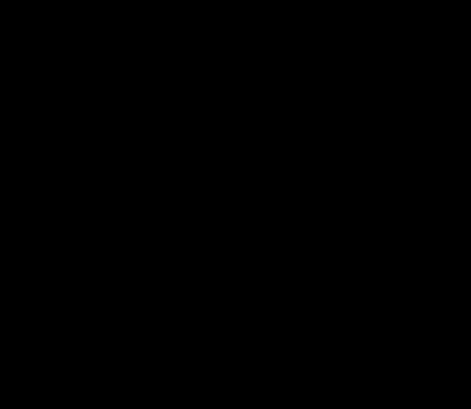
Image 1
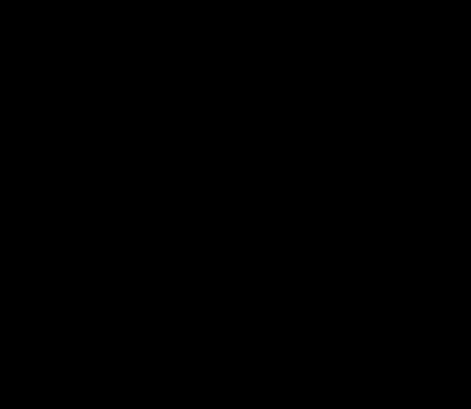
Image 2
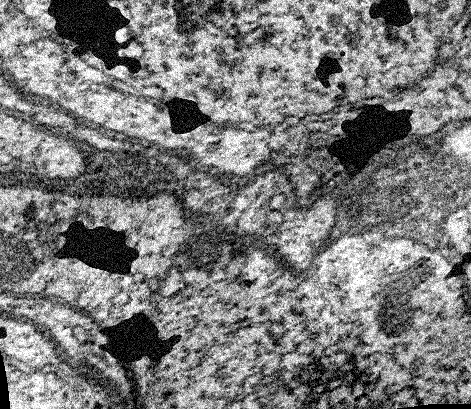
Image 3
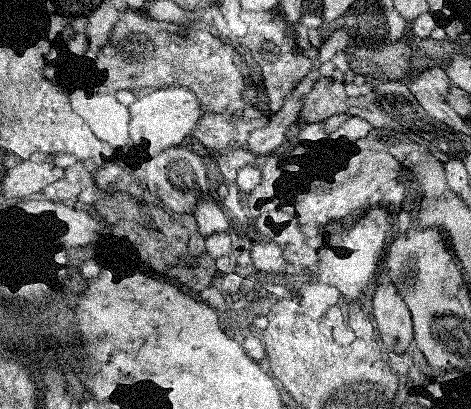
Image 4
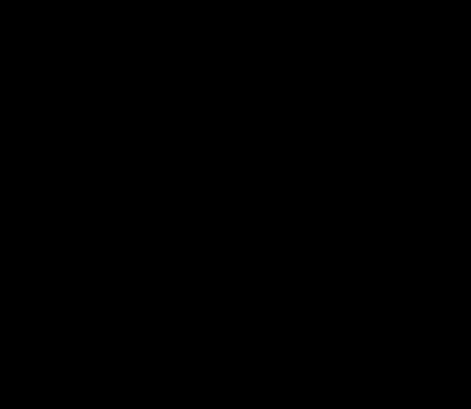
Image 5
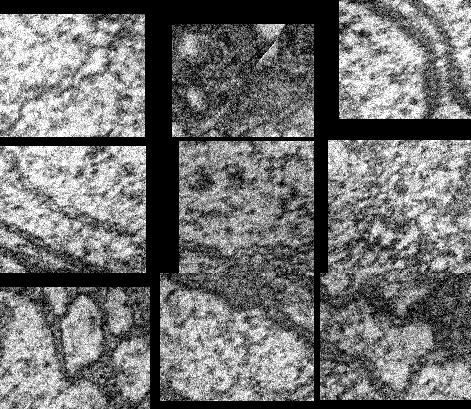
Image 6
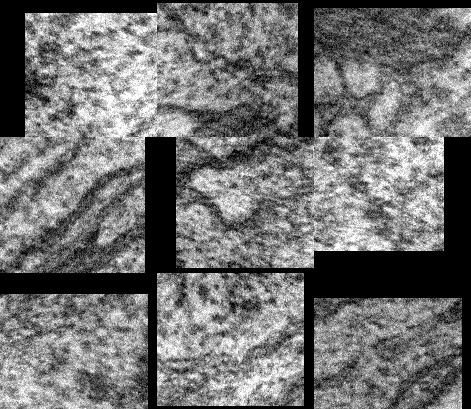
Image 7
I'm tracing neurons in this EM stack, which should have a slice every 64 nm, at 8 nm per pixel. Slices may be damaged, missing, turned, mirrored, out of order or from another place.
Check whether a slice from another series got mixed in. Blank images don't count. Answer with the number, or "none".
4

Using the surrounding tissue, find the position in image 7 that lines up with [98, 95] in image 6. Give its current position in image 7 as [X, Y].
[193, 76]

